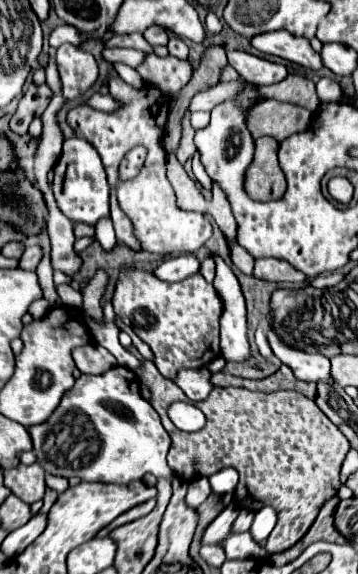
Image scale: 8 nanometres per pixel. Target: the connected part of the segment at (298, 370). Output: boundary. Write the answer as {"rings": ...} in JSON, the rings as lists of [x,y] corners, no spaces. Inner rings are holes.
{"rings":[[[270,329],[268,331],[268,341],[270,347],[274,351],[274,355],[292,369],[294,377],[300,381],[314,381],[314,383],[326,383],[326,385],[334,385],[334,377],[330,373],[330,361],[322,355],[314,355],[314,353],[302,353],[298,349],[292,349],[288,345],[284,345],[278,335]]]}

